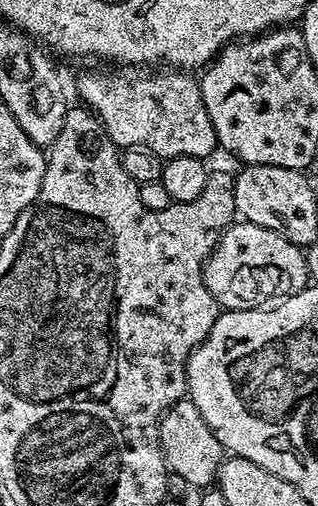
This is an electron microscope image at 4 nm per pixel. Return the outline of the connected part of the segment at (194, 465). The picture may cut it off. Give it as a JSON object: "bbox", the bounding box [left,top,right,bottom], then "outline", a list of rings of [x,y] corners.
{"bbox":[158,397,224,489],"outline":[[[188,397],[181,399],[176,405],[172,405],[158,423],[158,440],[162,443],[162,455],[166,459],[167,468],[171,472],[184,477],[191,488],[206,489],[217,480],[218,469],[224,458],[224,448],[218,438],[214,436],[214,430],[204,421],[200,409]]]}

